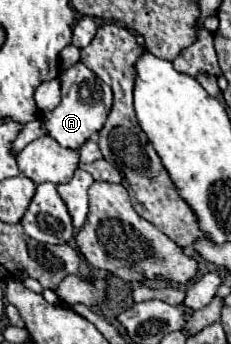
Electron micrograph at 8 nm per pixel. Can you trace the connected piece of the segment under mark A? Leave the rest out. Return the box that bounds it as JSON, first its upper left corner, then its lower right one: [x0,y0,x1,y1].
[43,62,113,150]

